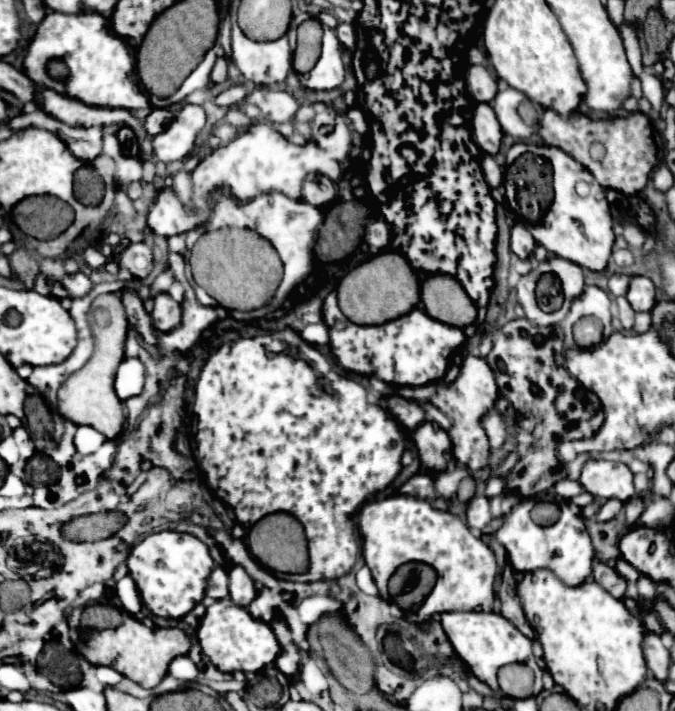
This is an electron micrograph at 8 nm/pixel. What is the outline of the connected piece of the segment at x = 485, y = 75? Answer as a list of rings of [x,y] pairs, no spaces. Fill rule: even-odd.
[[[468,65],[466,87],[476,101],[484,101],[484,103],[492,101],[496,97],[496,91],[498,91],[496,81],[482,65]]]

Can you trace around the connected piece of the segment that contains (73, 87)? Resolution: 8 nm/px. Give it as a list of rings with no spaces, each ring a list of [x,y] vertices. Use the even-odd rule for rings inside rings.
[[[97,12],[64,14],[48,13],[38,25],[36,37],[26,53],[24,69],[26,75],[40,87],[54,89],[50,77],[40,77],[44,65],[50,59],[62,59],[70,71],[64,83],[64,93],[94,107],[122,107],[122,109],[144,109],[150,107],[146,89],[140,85],[136,75],[136,61],[124,39],[120,39],[110,27],[108,19]]]

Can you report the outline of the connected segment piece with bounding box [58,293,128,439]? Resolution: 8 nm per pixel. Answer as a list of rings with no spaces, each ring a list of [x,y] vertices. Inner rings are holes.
[[[116,293],[102,295],[98,301],[106,301],[106,309],[110,313],[110,323],[106,327],[98,327],[92,323],[94,331],[94,353],[92,359],[76,373],[72,373],[60,387],[58,391],[58,411],[62,417],[70,419],[74,425],[90,425],[96,431],[100,431],[106,439],[118,437],[122,431],[122,425],[126,421],[124,417],[124,407],[122,401],[116,395],[114,389],[114,377],[120,361],[124,359],[124,341],[126,341],[126,331],[128,331],[128,319],[122,301],[116,297]],[[104,297],[104,299],[102,299]]]

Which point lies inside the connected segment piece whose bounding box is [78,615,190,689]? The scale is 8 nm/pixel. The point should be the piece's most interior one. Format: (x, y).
(142, 654)

